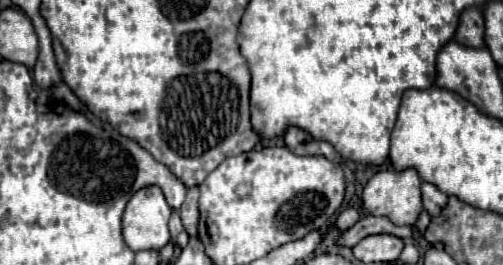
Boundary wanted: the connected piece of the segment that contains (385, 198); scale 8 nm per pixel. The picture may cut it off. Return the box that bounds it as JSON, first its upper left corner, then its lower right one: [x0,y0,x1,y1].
[362,168,424,226]

